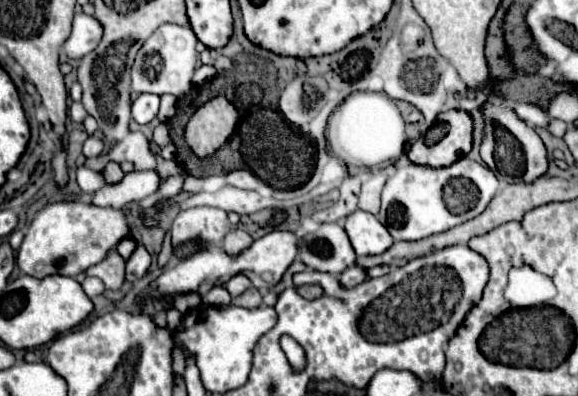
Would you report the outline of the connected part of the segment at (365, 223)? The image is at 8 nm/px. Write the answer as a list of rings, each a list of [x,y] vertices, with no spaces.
[[[354,211],[346,219],[346,233],[356,255],[380,255],[392,247],[392,237],[388,229],[366,211]]]

